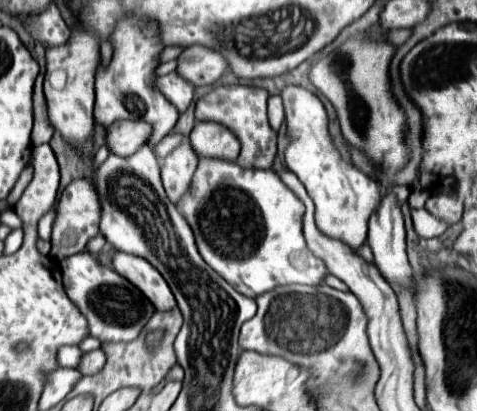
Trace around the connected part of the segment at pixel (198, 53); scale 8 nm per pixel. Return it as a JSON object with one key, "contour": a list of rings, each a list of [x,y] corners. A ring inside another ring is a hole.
{"contour":[[[193,45],[183,49],[177,57],[175,73],[179,73],[179,77],[185,77],[185,81],[189,81],[193,87],[203,87],[219,81],[225,69],[227,61],[217,51]]]}

